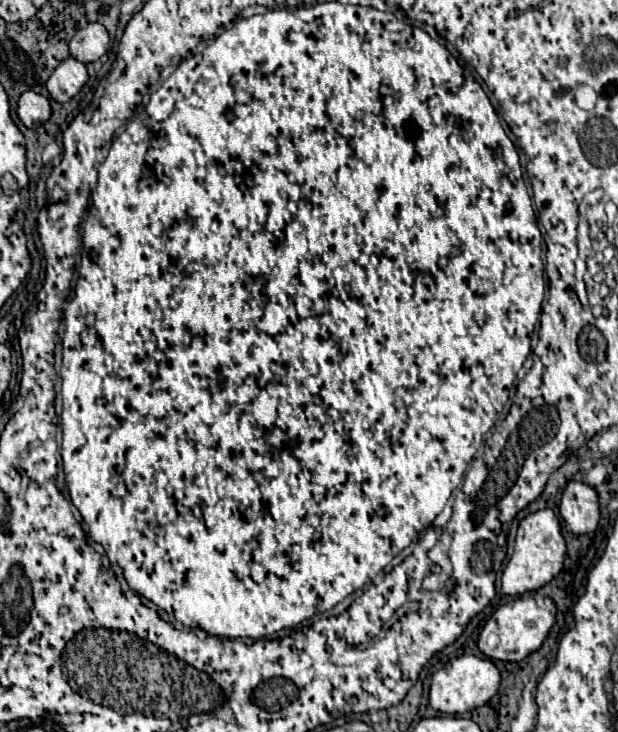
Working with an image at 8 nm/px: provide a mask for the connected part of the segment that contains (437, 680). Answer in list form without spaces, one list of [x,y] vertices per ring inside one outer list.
[[[459,656],[446,663],[439,672],[433,674],[429,702],[435,710],[445,714],[463,714],[473,708],[487,704],[499,690],[501,674],[491,660],[479,656]]]

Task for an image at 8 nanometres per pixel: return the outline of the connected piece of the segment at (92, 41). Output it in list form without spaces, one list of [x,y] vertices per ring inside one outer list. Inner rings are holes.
[[[87,24],[85,28],[81,28],[71,44],[69,44],[69,50],[71,50],[71,56],[77,58],[79,62],[83,64],[89,64],[89,62],[97,62],[105,52],[107,52],[107,46],[109,46],[109,32],[103,24]]]

